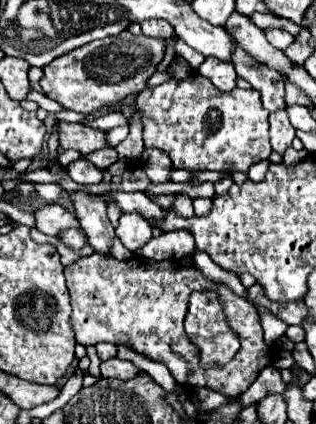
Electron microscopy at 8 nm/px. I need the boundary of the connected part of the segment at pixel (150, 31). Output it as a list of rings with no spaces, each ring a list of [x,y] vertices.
[[[144,20],[142,32],[146,36],[154,36],[154,38],[172,38],[174,36],[174,28],[166,20]]]

